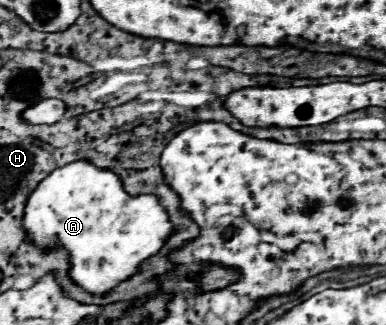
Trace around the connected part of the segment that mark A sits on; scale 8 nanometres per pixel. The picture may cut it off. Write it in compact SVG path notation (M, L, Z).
M88 160L70 162L62 168L56 168L34 188L24 208L22 228L26 230L26 242L42 250L66 250L70 256L68 274L72 282L94 296L106 296L114 290L114 286L136 276L140 272L140 264L158 254L162 244L166 244L166 240L174 234L174 224L156 194L130 196L116 172L98 168Z

